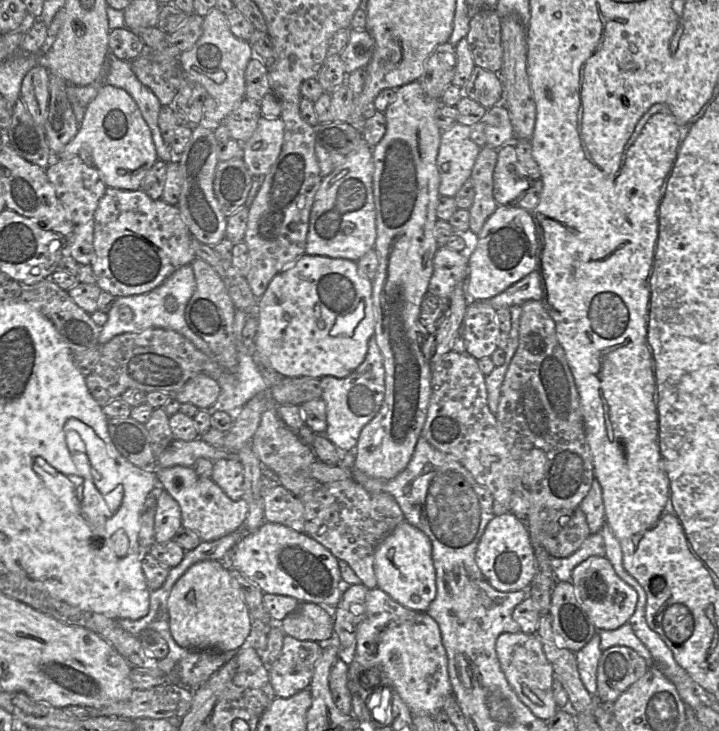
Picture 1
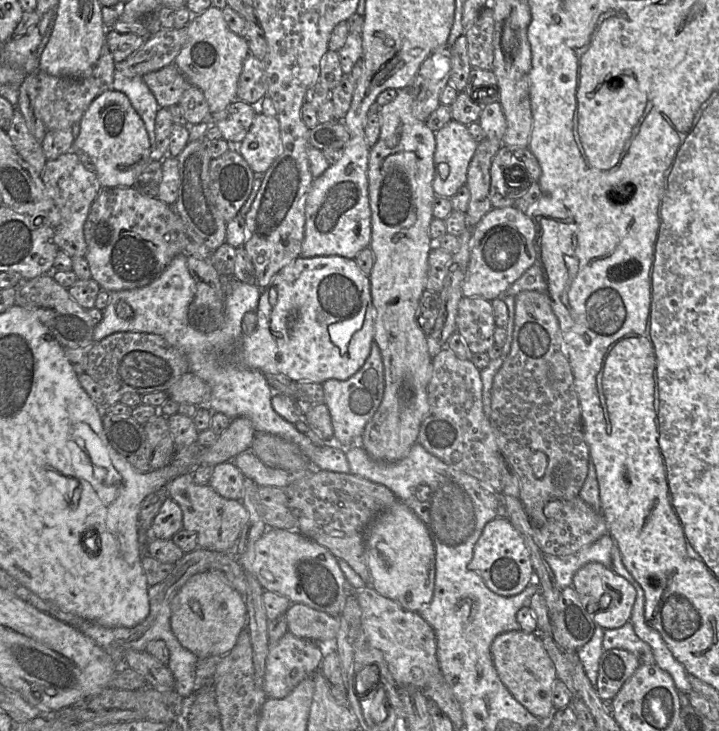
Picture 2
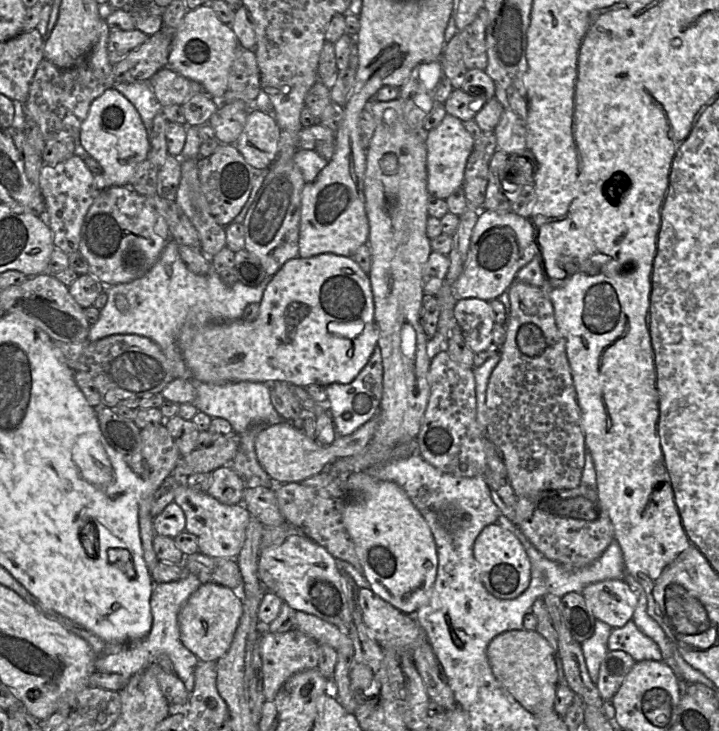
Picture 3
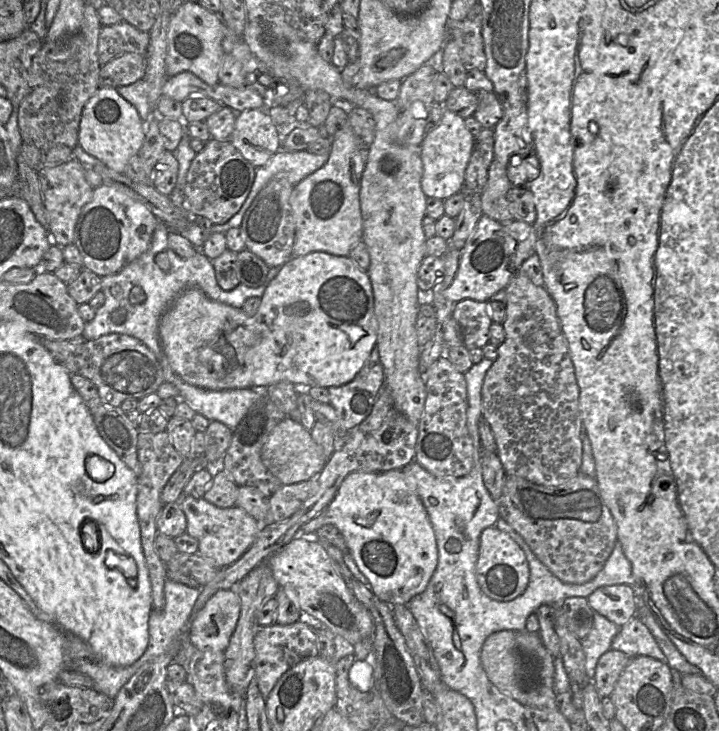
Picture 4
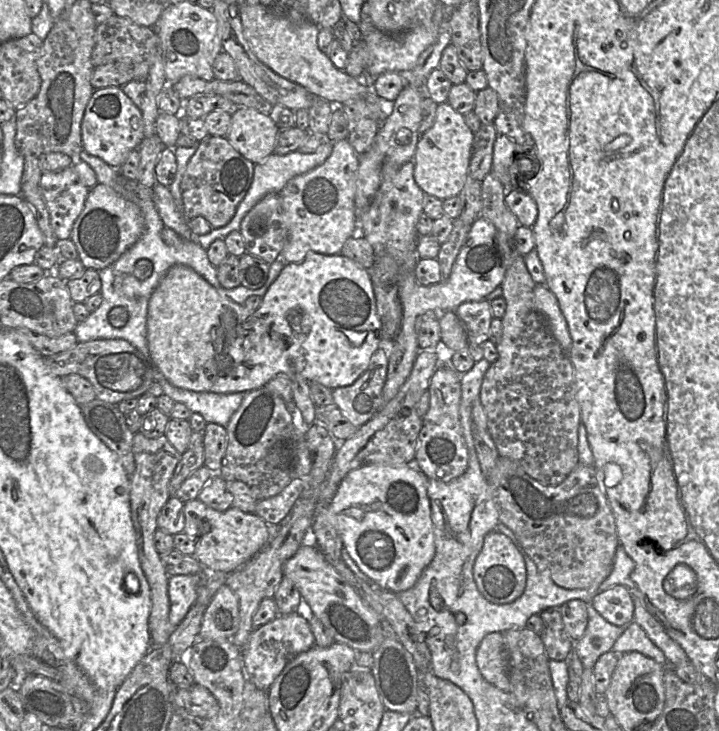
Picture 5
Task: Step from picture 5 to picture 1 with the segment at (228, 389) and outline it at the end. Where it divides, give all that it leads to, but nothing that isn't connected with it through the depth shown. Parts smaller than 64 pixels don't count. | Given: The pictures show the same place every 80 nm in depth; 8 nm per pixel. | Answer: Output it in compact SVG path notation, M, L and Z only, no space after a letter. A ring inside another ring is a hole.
M303 254L291 265L273 277L265 293L257 301L256 318L257 332L254 338L254 347L268 360L270 365L278 373L284 377L312 377L320 379L325 376L333 376L336 378L345 378L364 361L368 351L369 339L374 335L372 280L363 277L359 273L357 264L354 261L343 258Z

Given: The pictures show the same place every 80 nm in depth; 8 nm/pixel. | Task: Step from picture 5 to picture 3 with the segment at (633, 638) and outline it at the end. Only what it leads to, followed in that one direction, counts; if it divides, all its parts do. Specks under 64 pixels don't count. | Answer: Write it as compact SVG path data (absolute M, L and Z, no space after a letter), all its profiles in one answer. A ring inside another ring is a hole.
M632 620L621 628L612 629L607 648L610 651L622 650L636 662L642 660L662 661L658 645L643 634Z

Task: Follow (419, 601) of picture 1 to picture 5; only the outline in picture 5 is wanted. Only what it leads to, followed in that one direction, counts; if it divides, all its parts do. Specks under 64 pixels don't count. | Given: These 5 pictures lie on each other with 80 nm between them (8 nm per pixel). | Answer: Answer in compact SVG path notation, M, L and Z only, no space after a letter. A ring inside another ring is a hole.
M415 463L404 466L370 464L351 470L327 508L327 519L337 530L344 548L360 570L373 579L383 591L393 593L412 588L435 555L433 523L427 495L429 478Z

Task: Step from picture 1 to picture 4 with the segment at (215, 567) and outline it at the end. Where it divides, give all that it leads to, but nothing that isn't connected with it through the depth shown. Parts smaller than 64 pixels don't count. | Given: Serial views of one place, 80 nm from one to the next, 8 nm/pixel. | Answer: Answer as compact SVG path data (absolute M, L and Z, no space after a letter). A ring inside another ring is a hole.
M232 589L217 591L189 622L187 639L197 650L225 651L240 617L241 600Z

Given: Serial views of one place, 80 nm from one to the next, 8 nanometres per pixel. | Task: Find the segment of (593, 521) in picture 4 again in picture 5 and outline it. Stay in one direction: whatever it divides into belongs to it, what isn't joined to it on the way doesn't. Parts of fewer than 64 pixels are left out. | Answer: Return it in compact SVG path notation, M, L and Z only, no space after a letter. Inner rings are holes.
M498 457L494 467L485 476L496 505L499 521L516 536L524 551L555 584L565 589L596 591L612 571L619 545L616 523L611 507L600 487L593 466L578 463L563 482L544 486L530 477L516 462Z

